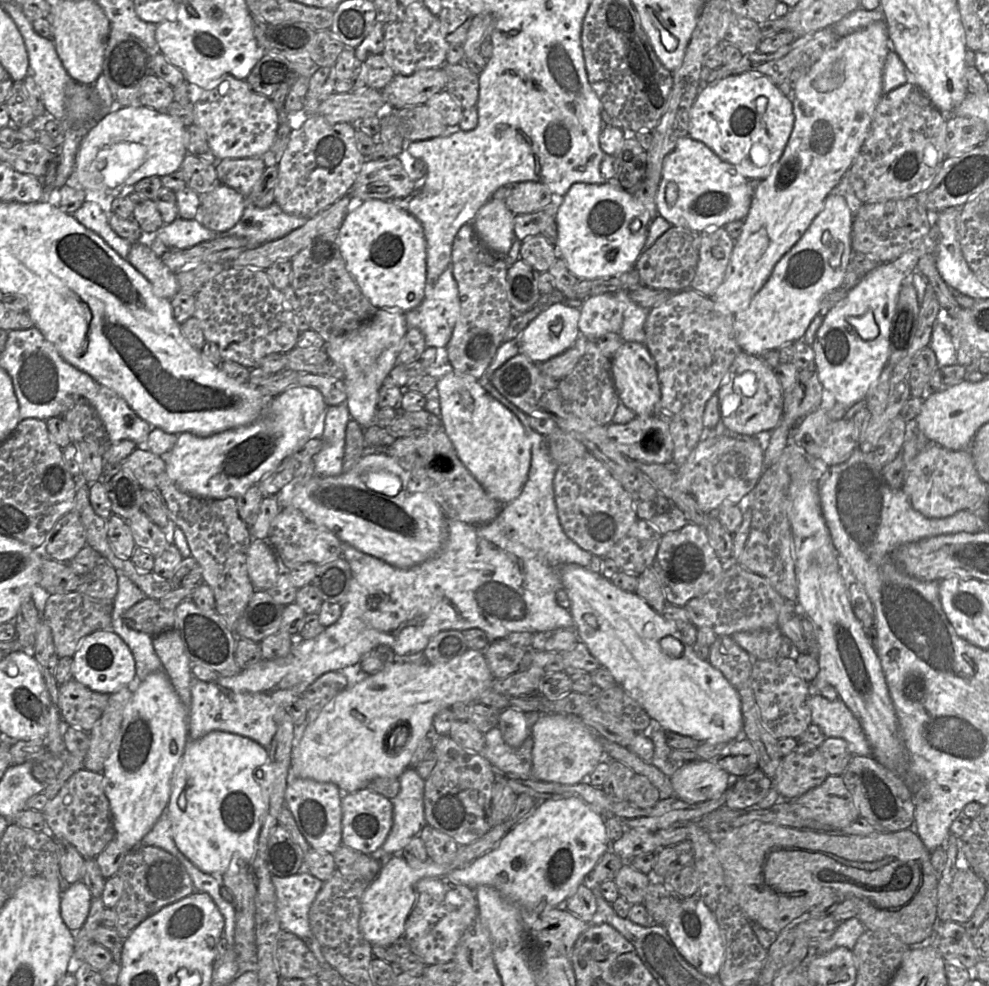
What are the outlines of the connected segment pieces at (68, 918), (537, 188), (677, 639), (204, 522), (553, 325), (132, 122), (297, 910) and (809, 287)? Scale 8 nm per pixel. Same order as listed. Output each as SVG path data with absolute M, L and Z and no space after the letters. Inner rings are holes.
M78 881L68 885L61 895L60 914L65 925L72 931L78 931L85 923L92 902L87 886Z
M519 182L511 186L505 203L514 215L533 213L553 205L552 192L540 182Z
M566 564L561 568L563 588L570 600L570 612L578 639L606 667L616 683L665 731L700 743L729 743L743 731L741 700L738 691L708 660L700 659L685 642L676 625L654 611L635 592L624 591L588 567Z
M136 448L120 466L122 469L132 471L141 487L155 494L162 503L168 519L182 530L192 557L202 569L202 582L213 591L216 612L222 617L228 629L236 633L237 624L256 591L250 581L247 567L247 556L252 543L252 536L249 527L239 516L236 499L232 497L224 499L201 498L182 491L169 477L163 457L140 448Z
M556 303L540 313L517 340L520 352L543 363L569 349L580 336L580 310Z
M146 106L121 107L93 125L81 141L73 173L66 185L99 193L108 202L122 196L143 178L179 171L188 154L188 132L178 119Z
M299 871L290 876L271 877L276 892L277 914L282 930L299 937L313 953L321 966L327 963L320 944L309 924L309 910L322 888L323 881L307 871Z
M831 193L823 209L796 244L778 261L770 277L753 297L749 306L734 314L736 341L743 352L758 356L769 350L779 350L786 344L803 340L812 320L819 314L820 303L825 294L839 288L845 278L851 259L851 230L854 214L845 198Z

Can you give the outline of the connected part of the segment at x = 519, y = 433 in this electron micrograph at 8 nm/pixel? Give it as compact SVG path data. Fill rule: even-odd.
M450 371L438 379L436 389L442 427L465 467L502 504L516 499L531 465L531 442L521 421L472 376Z

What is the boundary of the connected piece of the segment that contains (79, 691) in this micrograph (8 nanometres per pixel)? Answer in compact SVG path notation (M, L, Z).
M72 679L59 688L58 709L69 726L89 733L102 716L108 699L109 695L92 691Z

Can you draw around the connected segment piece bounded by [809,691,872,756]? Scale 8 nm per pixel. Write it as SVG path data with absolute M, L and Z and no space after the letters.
M817 692L811 695L812 724L817 725L826 738L842 738L853 755L872 756L871 746L859 720L841 699L830 701Z

